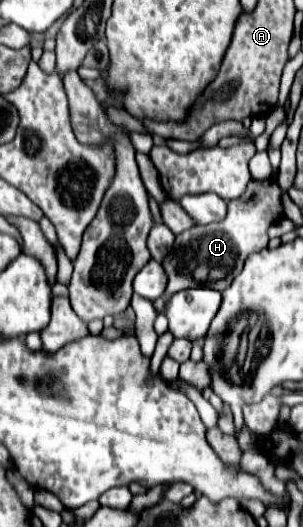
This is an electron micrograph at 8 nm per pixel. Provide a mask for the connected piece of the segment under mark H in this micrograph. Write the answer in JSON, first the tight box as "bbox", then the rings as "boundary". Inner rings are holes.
{"bbox":[163,178,283,296],"boundary":[[[275,178],[251,180],[243,196],[229,202],[229,212],[223,220],[207,226],[195,226],[177,236],[173,252],[165,256],[163,268],[169,276],[165,296],[185,288],[215,288],[225,290],[241,272],[247,256],[267,246],[267,228],[283,216],[283,190]]]}

